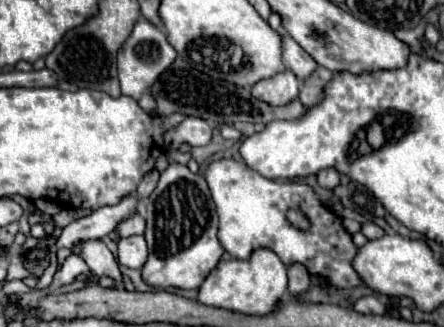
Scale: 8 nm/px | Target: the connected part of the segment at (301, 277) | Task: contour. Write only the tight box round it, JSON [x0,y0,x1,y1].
[288,262,312,296]

